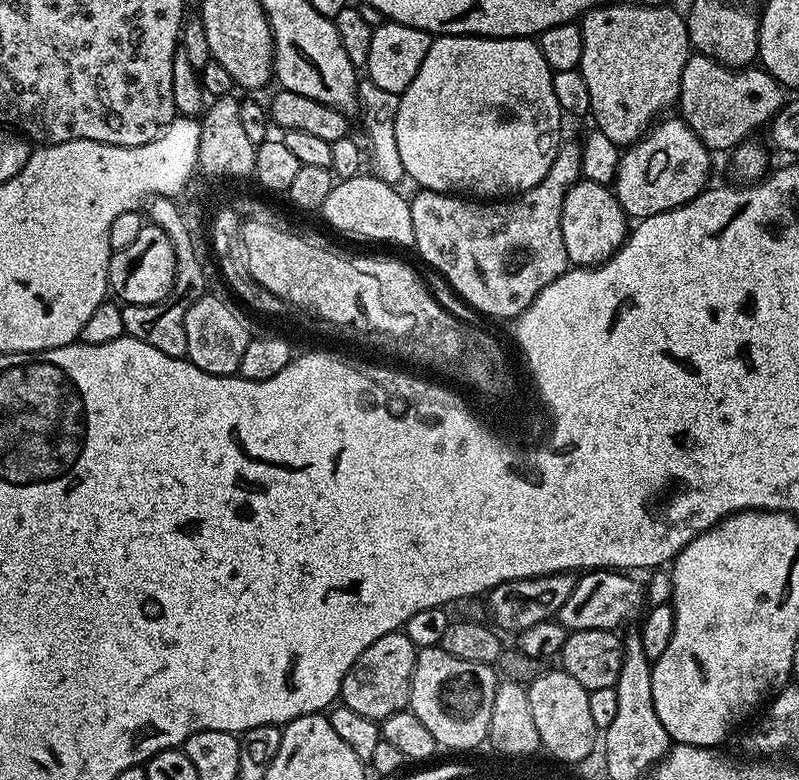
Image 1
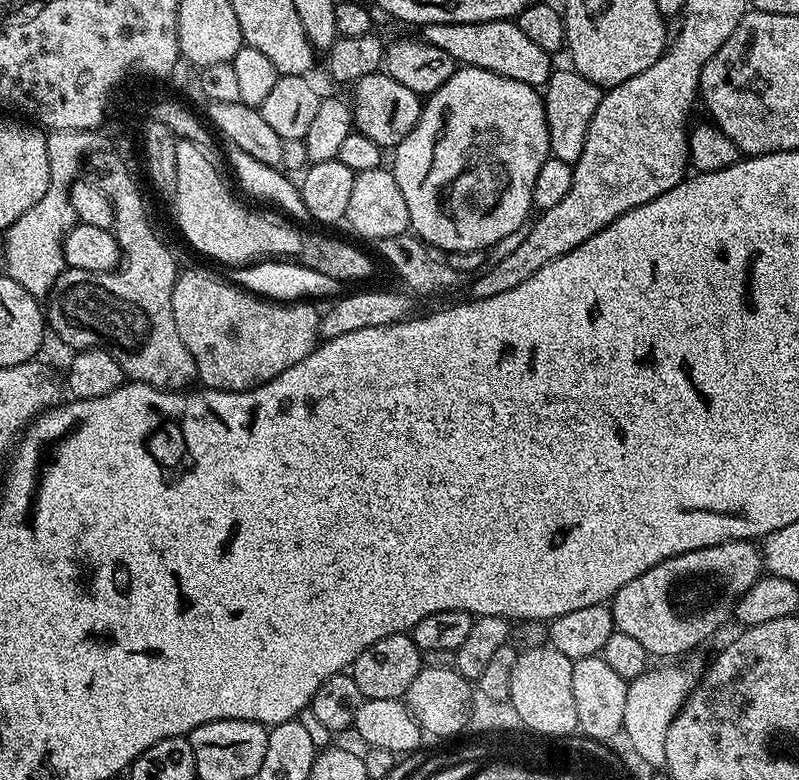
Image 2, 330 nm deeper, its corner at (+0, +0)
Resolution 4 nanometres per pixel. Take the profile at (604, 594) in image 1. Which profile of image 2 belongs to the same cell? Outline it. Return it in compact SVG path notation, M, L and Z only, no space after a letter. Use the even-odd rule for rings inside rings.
M731 540L718 546L706 546L702 550L690 550L658 562L634 578L634 582L626 582L626 586L622 586L622 590L618 590L610 601L612 623L615 631L635 638L648 651L649 657L680 656L698 647L703 640L710 639L723 626L724 620L731 621L734 605L761 575L762 552L753 541Z

